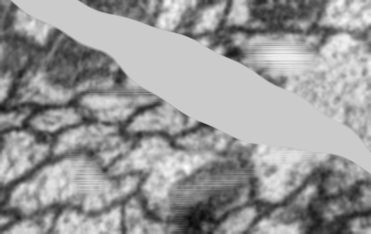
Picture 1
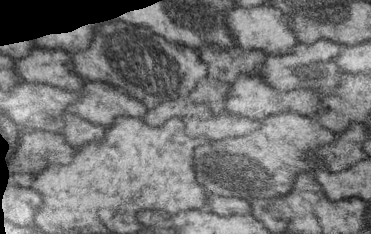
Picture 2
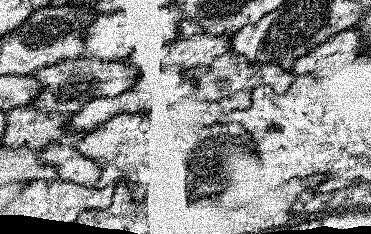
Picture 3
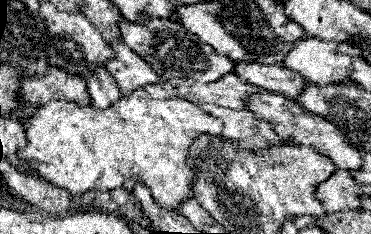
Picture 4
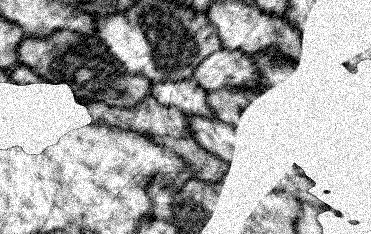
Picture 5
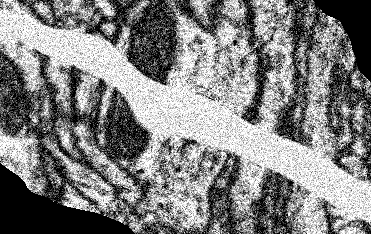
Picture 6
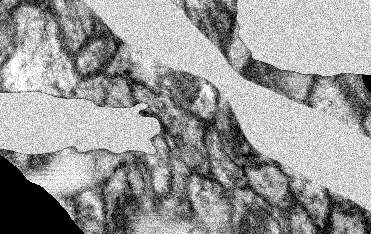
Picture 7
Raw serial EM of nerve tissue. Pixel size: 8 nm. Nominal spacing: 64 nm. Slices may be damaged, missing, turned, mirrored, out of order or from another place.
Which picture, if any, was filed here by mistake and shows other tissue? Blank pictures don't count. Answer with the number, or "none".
6

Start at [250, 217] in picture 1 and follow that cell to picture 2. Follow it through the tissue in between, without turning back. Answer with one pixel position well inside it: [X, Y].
[224, 207]

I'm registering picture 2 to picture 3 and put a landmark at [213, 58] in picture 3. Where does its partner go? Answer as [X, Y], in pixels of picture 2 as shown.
[222, 82]

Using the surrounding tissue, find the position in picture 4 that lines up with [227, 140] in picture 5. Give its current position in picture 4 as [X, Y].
[298, 127]

